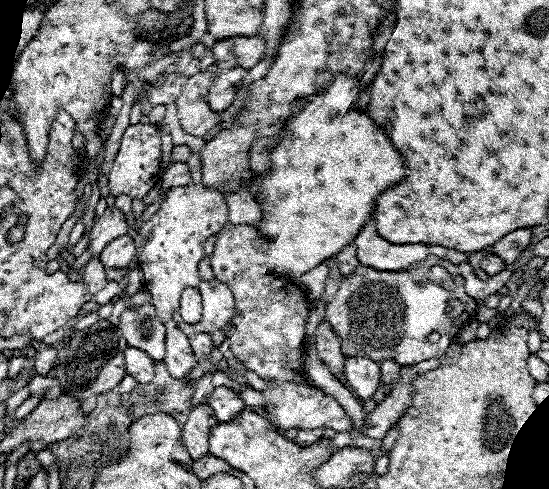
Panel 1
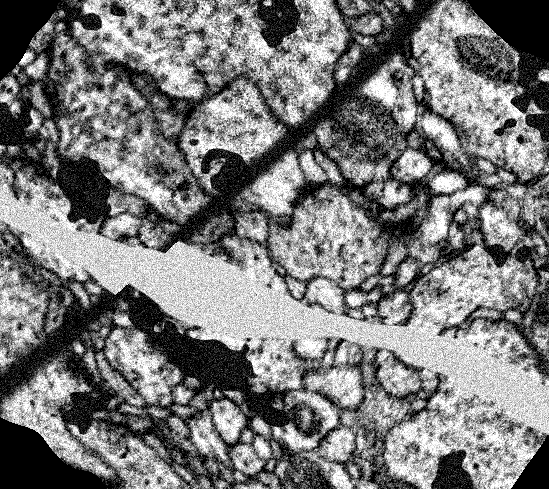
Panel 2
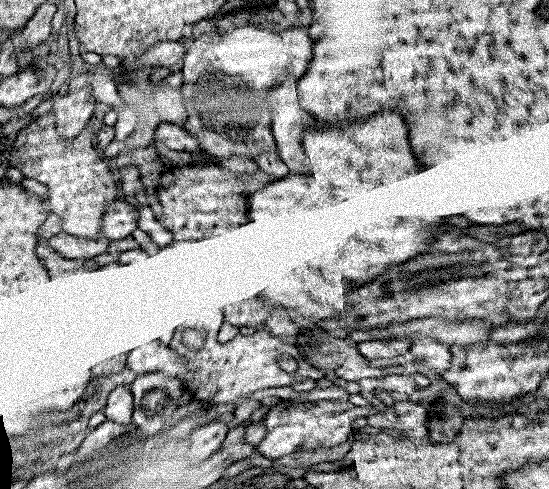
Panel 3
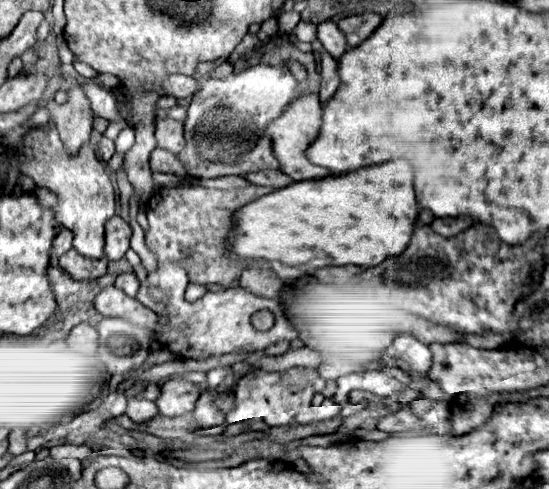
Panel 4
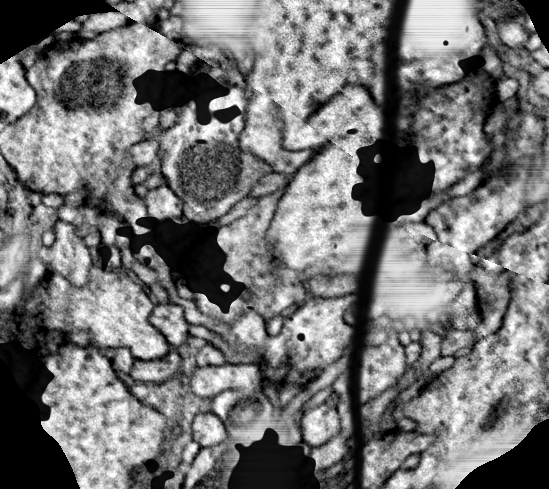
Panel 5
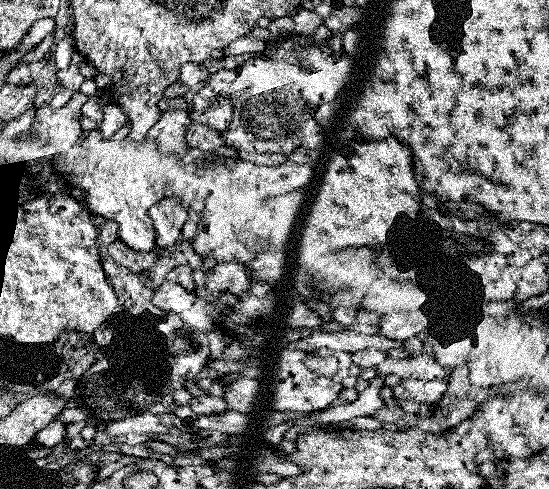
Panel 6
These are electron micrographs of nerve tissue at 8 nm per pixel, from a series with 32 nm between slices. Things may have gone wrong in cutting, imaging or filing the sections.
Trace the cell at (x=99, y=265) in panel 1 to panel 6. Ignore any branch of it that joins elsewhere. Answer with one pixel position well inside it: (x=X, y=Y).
(x=212, y=405)

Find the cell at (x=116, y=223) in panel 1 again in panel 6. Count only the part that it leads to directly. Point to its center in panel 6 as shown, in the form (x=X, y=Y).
(x=236, y=424)

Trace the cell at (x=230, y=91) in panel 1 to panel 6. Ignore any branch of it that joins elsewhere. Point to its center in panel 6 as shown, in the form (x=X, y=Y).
(x=397, y=327)

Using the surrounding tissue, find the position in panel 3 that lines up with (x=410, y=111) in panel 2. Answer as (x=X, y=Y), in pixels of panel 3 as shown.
(x=192, y=55)

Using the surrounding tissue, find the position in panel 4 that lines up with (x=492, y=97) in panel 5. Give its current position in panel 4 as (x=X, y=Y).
(x=535, y=279)

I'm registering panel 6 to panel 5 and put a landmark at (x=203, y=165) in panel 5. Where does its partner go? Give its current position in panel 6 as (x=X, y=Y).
(x=274, y=105)

